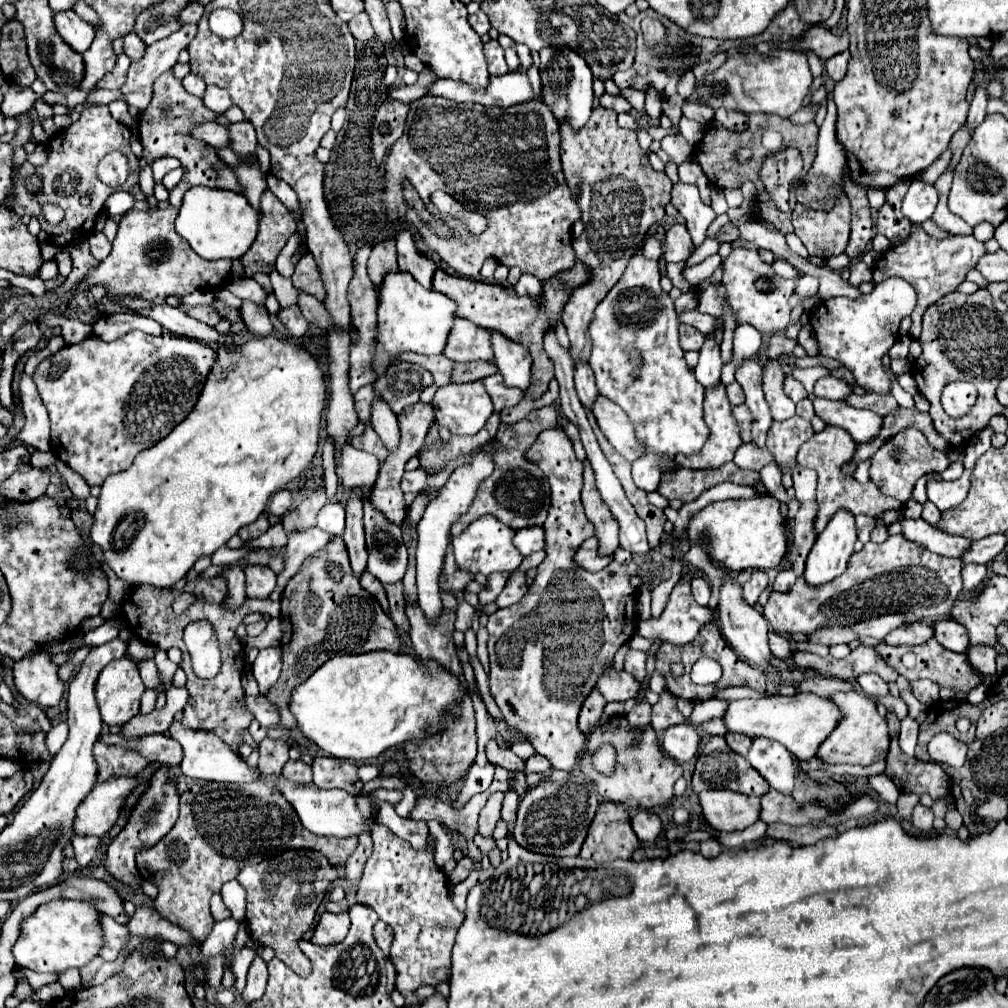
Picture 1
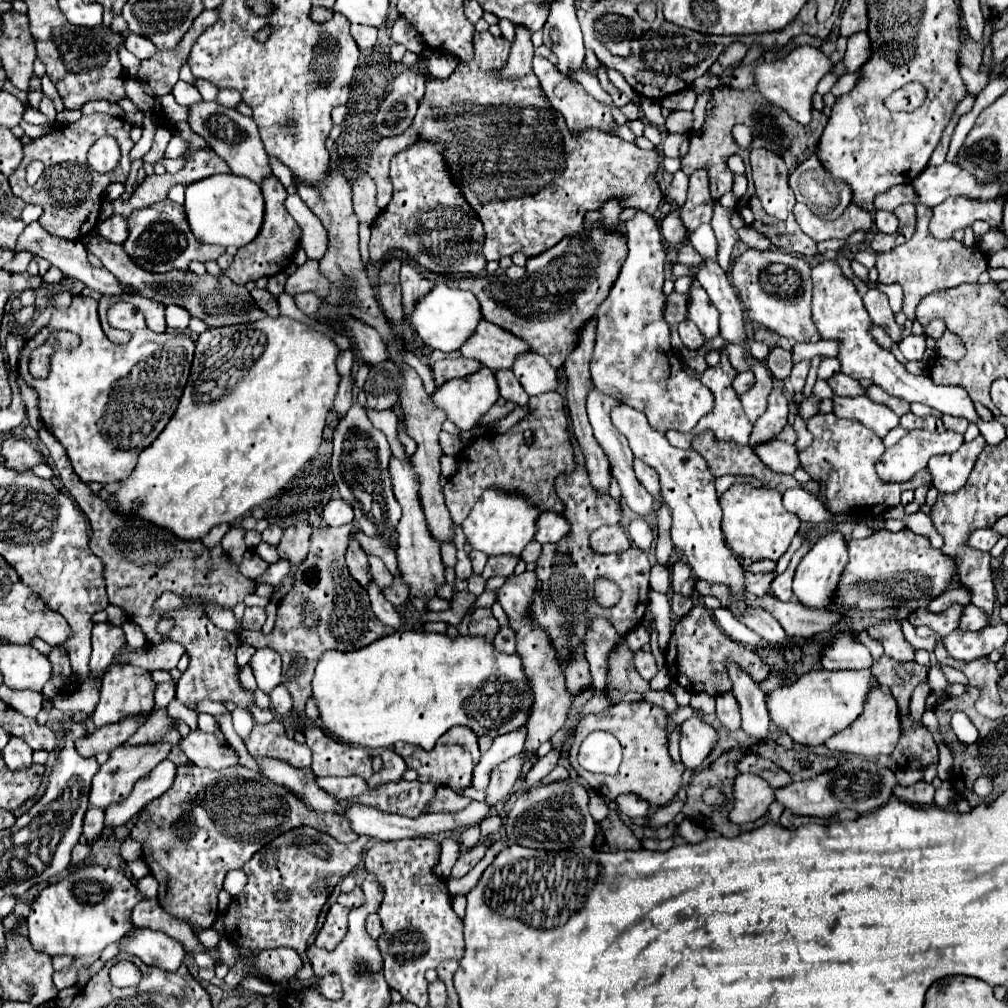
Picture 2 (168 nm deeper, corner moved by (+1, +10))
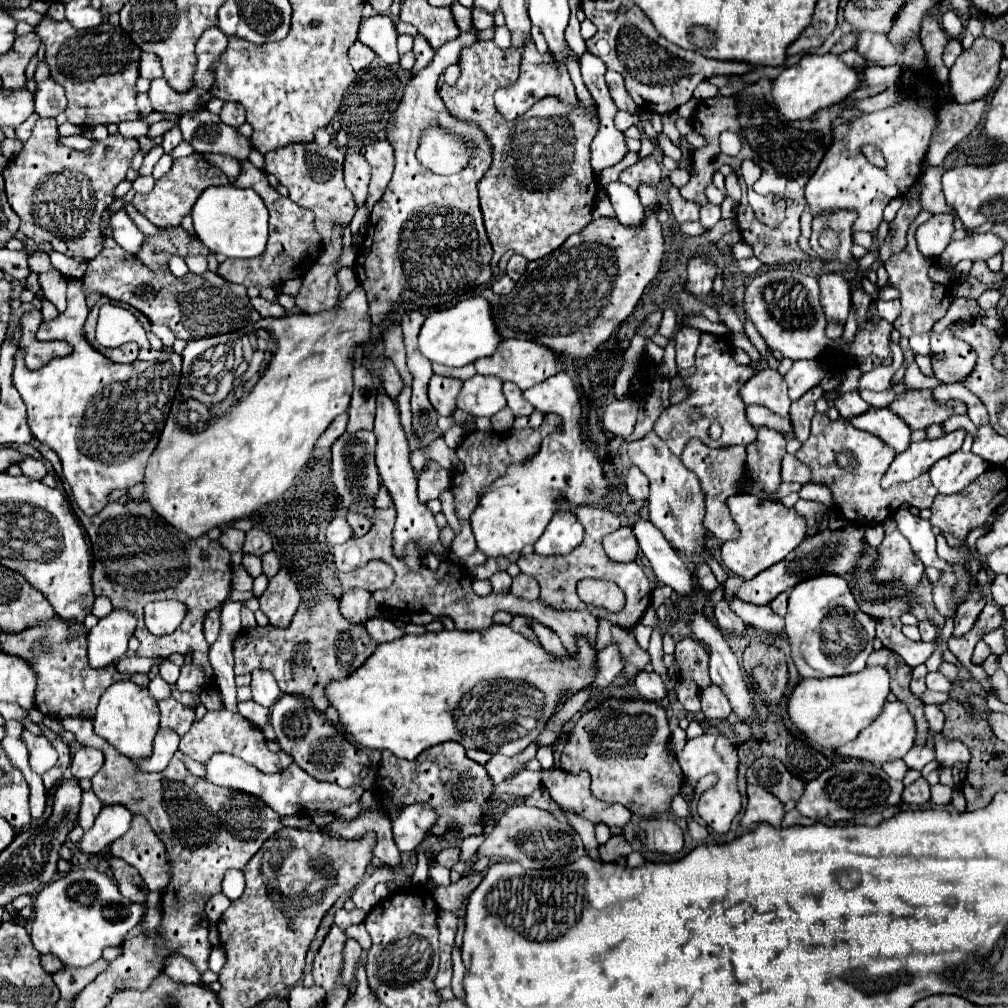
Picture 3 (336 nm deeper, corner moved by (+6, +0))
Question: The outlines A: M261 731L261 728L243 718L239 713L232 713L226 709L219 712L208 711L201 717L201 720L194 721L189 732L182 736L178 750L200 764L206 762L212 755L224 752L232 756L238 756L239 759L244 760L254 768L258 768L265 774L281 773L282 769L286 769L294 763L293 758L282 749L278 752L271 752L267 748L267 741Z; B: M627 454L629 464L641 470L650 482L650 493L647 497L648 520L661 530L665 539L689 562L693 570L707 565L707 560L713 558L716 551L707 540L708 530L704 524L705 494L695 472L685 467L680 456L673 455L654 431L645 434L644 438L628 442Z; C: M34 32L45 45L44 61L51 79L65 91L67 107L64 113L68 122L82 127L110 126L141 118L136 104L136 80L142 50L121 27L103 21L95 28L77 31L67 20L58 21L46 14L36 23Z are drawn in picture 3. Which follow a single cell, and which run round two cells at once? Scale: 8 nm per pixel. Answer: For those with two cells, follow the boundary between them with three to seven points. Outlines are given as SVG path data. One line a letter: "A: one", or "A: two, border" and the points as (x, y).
A: one
B: one
C: one

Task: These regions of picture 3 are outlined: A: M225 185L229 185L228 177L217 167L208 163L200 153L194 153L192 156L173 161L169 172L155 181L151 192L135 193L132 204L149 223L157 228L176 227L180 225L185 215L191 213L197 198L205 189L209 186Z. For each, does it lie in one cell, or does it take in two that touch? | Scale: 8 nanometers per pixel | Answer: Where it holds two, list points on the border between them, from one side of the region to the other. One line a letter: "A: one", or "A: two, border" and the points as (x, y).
A: one

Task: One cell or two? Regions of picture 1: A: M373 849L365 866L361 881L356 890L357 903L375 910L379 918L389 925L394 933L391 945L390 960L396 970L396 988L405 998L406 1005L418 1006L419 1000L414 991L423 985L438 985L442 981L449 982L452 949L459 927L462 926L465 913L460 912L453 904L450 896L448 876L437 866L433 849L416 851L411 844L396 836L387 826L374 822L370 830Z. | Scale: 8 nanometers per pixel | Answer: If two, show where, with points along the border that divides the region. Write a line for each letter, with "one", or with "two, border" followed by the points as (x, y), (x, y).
A: one

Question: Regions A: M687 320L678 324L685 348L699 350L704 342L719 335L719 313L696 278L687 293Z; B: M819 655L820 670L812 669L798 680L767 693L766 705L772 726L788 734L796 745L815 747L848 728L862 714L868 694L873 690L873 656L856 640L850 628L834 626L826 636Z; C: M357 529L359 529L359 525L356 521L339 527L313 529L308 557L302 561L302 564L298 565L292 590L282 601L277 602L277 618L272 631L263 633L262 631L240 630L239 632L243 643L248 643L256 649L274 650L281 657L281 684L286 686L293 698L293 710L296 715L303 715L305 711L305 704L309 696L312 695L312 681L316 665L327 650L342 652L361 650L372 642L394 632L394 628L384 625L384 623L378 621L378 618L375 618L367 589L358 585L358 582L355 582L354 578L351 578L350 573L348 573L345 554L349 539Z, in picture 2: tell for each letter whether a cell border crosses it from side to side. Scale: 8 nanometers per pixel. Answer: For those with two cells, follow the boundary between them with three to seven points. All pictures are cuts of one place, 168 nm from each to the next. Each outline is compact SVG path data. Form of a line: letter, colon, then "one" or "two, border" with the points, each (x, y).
A: two, border (686, 320), (690, 320), (707, 340)
B: two, border (822, 669), (846, 669), (870, 669)
C: one

